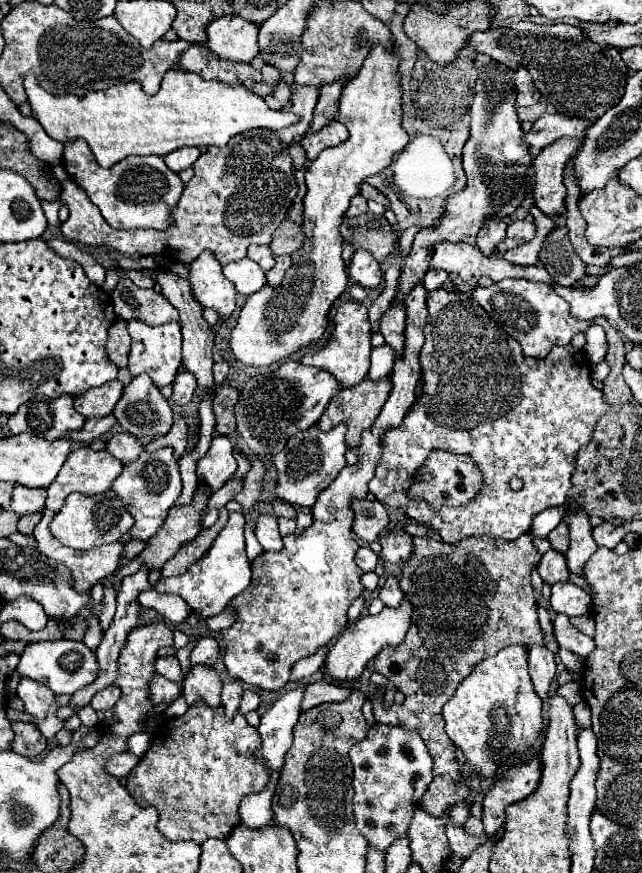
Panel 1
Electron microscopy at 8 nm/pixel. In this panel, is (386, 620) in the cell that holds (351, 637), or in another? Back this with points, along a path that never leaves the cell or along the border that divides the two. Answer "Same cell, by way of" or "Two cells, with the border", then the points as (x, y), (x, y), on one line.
Same cell, by way of (369, 636)

